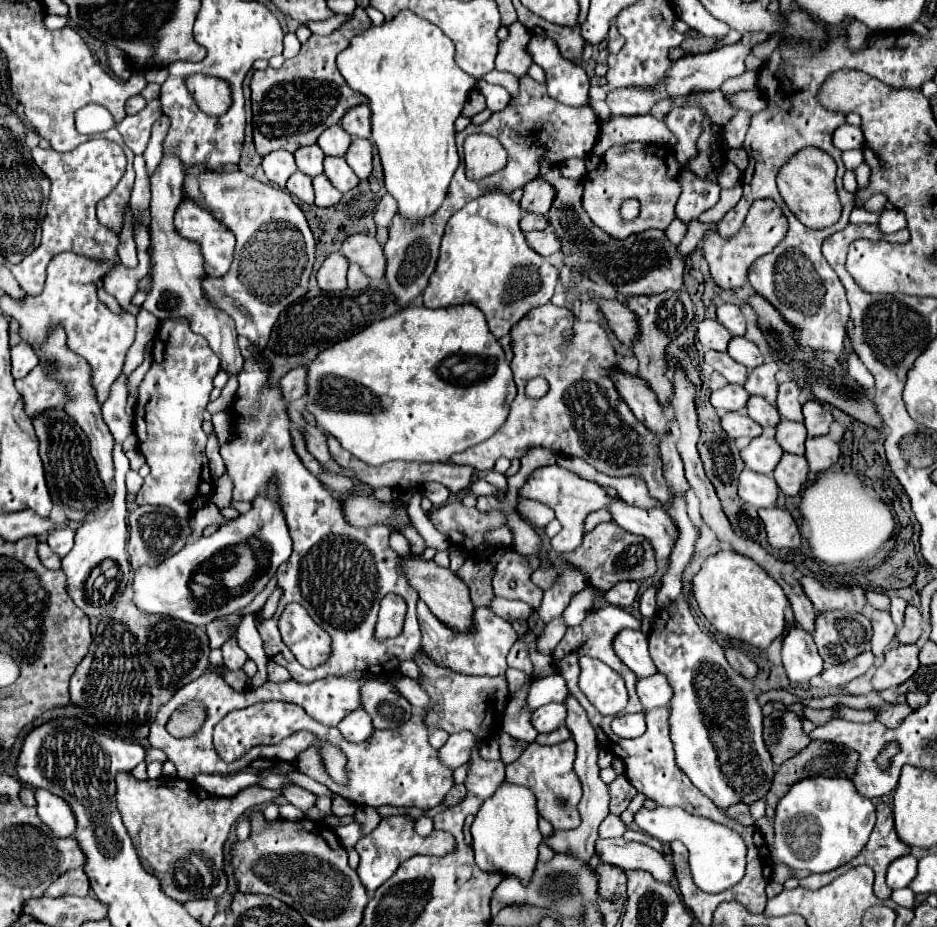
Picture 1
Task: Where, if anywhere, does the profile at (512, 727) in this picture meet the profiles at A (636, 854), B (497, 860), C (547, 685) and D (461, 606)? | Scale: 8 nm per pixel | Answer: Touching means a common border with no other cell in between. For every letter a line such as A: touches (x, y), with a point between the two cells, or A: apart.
A: apart
B: apart
C: touches (525, 699)
D: apart

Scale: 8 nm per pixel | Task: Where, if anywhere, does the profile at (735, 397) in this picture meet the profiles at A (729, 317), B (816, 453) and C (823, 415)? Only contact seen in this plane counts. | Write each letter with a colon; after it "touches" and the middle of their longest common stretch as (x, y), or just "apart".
A: apart
B: apart
C: apart

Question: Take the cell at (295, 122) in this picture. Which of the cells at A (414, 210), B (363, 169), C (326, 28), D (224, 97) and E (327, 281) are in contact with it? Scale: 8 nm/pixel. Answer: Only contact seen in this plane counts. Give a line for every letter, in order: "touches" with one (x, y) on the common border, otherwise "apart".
A: touches (340, 72)
B: apart
C: touches (333, 31)
D: apart
E: apart

